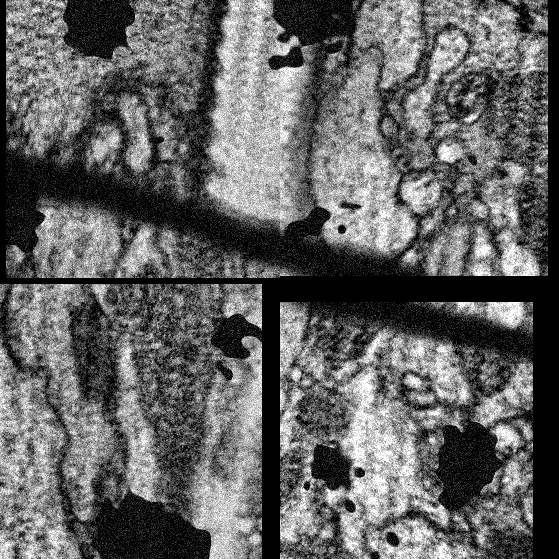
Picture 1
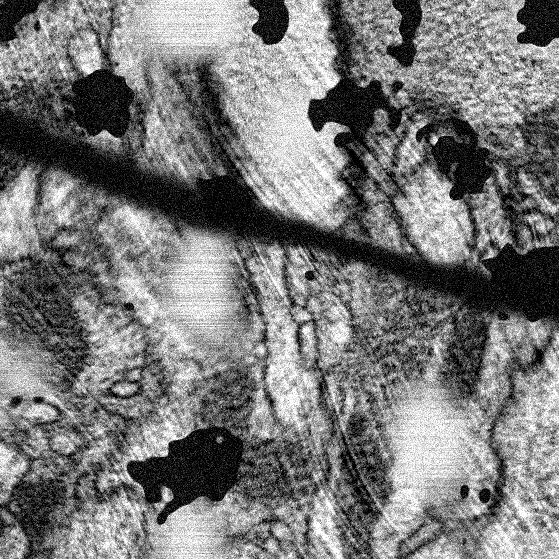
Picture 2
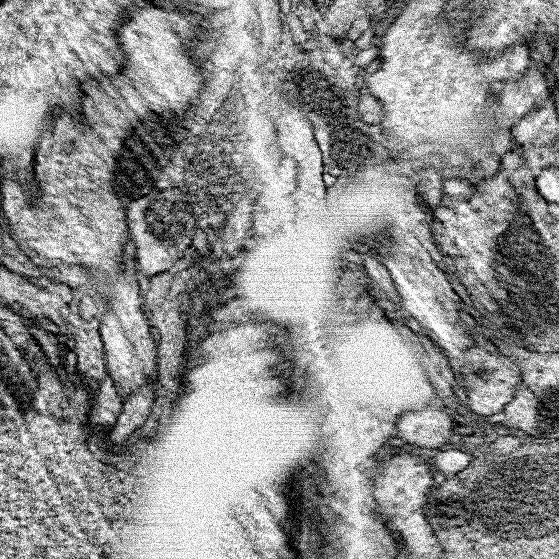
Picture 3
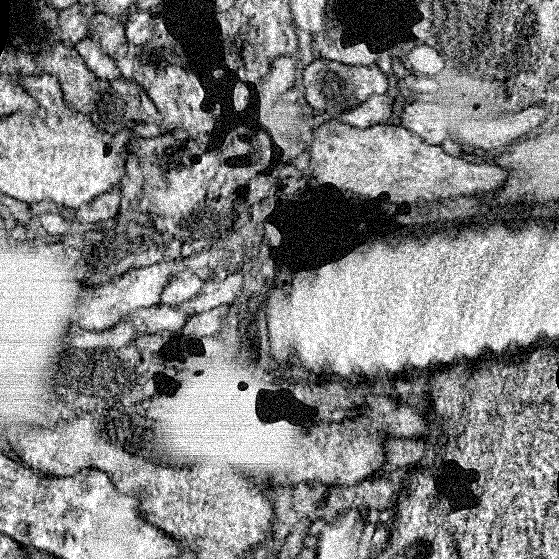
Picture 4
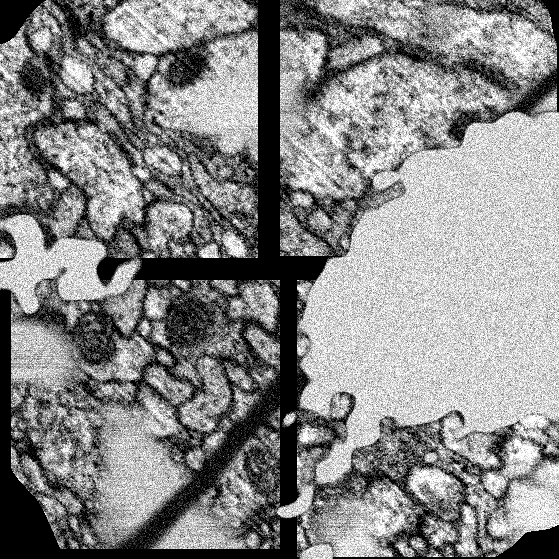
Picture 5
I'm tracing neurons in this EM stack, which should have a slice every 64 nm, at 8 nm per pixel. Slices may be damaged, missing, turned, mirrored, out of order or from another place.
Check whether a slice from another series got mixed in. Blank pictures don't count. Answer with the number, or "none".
5

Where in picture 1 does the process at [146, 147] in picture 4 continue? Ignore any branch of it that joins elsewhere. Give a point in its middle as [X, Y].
[356, 325]

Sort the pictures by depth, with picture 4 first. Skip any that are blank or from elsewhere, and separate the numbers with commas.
4, 3, 2, 1

